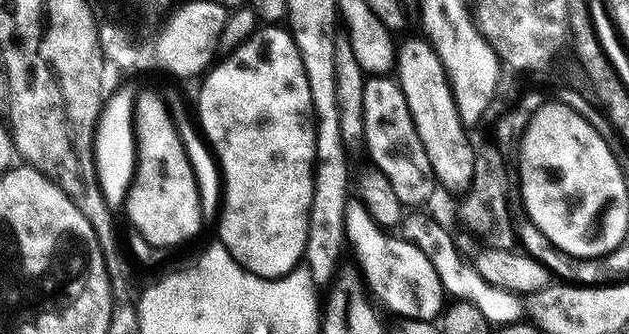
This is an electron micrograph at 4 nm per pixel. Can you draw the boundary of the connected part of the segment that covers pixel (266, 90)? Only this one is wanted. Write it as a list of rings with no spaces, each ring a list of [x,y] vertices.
[[[264,24],[237,50],[221,57],[203,75],[200,84],[200,99],[195,106],[198,126],[218,159],[222,175],[219,245],[232,253],[236,263],[259,278],[280,278],[301,265],[304,257],[312,199],[312,165],[316,162],[316,124],[302,56],[283,25]]]

